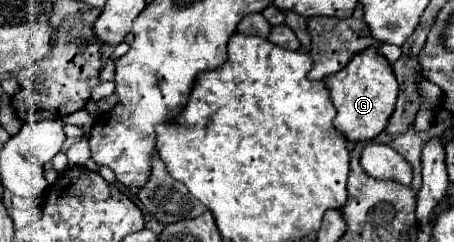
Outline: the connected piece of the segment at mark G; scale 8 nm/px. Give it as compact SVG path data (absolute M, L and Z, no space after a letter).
M366 48L356 54L344 70L324 78L326 88L330 90L332 102L338 110L334 118L334 126L352 142L372 140L376 138L388 124L388 118L394 112L394 104L398 98L398 82L390 62L376 50Z

